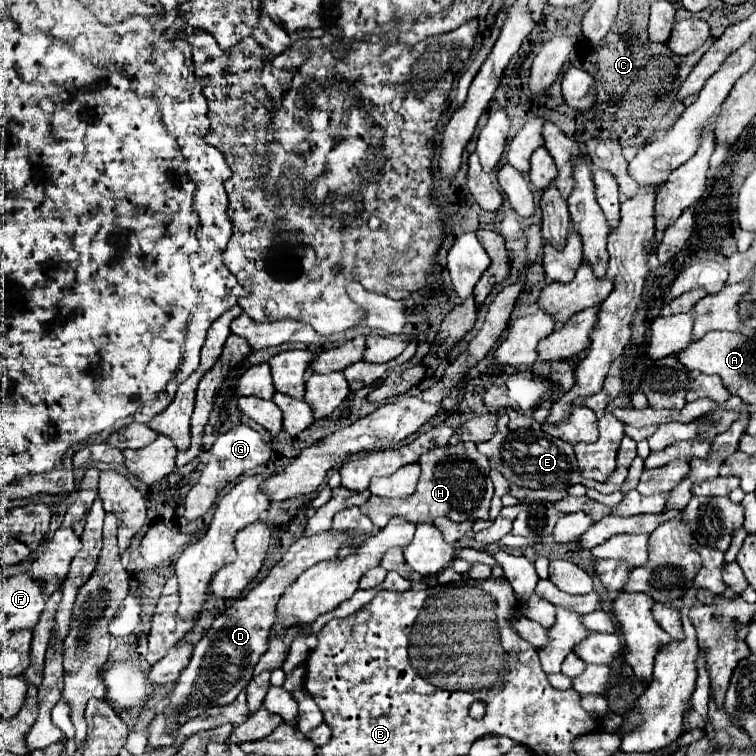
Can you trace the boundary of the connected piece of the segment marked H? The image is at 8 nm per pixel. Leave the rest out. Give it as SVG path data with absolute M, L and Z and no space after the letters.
M459 441L457 445L435 447L417 461L421 465L421 479L413 495L403 499L371 497L361 509L373 521L375 527L383 529L393 517L401 517L413 523L433 523L437 517L449 517L451 521L477 521L489 519L489 505L493 499L493 483L489 479L489 461L481 455L475 443Z

